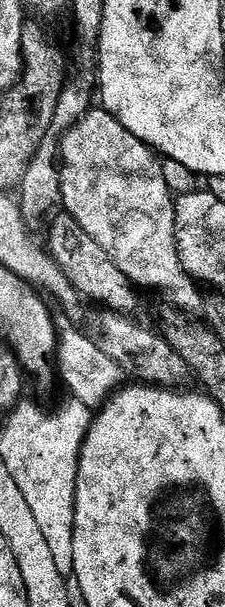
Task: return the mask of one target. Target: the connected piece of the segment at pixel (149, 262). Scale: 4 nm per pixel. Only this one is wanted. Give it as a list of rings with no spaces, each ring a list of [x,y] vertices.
[[[95,107],[92,108],[90,113],[86,113],[84,117],[67,132],[66,136],[61,139],[61,172],[63,183],[62,208],[83,228],[85,235],[89,235],[94,241],[101,243],[101,247],[105,247],[105,255],[109,255],[109,259],[113,259],[113,263],[129,278],[132,285],[138,287],[140,290],[156,289],[156,291],[167,300],[166,304],[170,306],[170,308],[179,309],[183,313],[199,315],[199,312],[203,309],[204,290],[200,288],[197,282],[183,269],[183,264],[179,258],[177,239],[175,238],[175,203],[173,194],[170,187],[166,185],[160,158],[156,156],[153,150],[151,150],[144,141],[134,137],[134,135],[132,135],[114,115],[108,113],[106,109]]]

